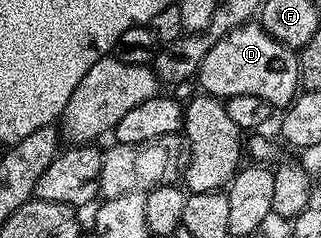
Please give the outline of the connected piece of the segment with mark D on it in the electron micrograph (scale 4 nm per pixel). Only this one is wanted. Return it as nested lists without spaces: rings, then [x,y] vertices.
[[[258,22],[243,23],[233,29],[225,37],[221,37],[205,53],[205,61],[201,61],[201,69],[197,76],[206,94],[226,101],[229,97],[244,95],[245,97],[261,97],[261,101],[271,104],[275,109],[286,109],[301,91],[299,82],[299,57],[281,45]]]

